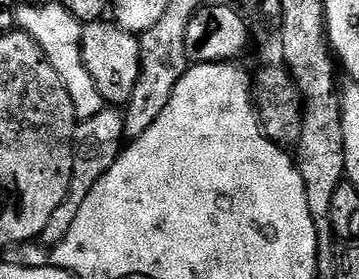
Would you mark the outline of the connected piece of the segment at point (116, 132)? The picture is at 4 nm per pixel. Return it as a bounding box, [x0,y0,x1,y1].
[39,106,125,245]

